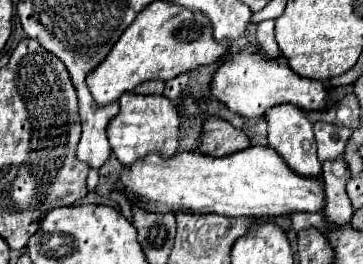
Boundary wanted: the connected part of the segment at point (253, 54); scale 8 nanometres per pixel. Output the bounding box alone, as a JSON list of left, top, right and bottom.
[210,45,336,119]

